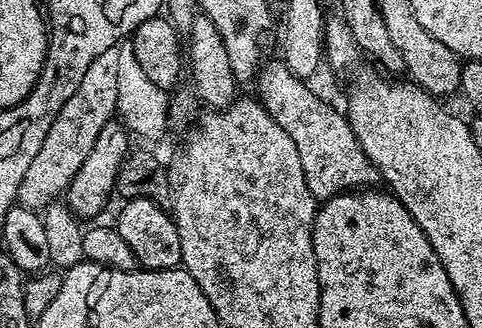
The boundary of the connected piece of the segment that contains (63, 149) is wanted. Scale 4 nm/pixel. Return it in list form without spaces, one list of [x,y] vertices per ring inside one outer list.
[[[118,46],[108,48],[92,60],[84,72],[83,82],[76,88],[76,93],[64,104],[60,115],[53,122],[45,137],[43,147],[28,166],[18,189],[17,201],[29,210],[39,211],[51,203],[58,192],[65,191],[82,166],[84,160],[96,142],[100,130],[117,113],[117,66],[119,61]]]

